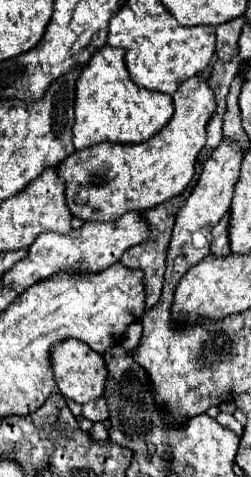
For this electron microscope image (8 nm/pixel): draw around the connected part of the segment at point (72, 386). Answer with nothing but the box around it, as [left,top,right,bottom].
[51,341,107,405]

